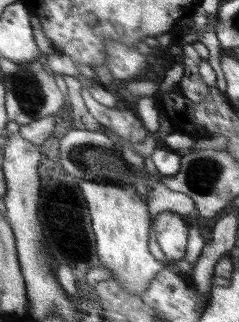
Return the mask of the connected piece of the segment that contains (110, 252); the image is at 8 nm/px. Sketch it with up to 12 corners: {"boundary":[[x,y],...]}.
{"boundary":[[87,182],[99,266],[144,292],[168,267],[130,185]]}

